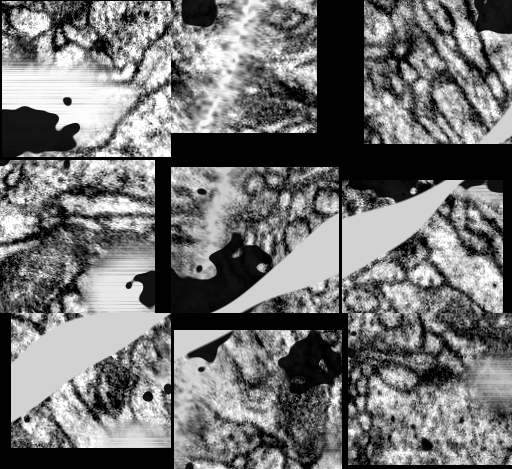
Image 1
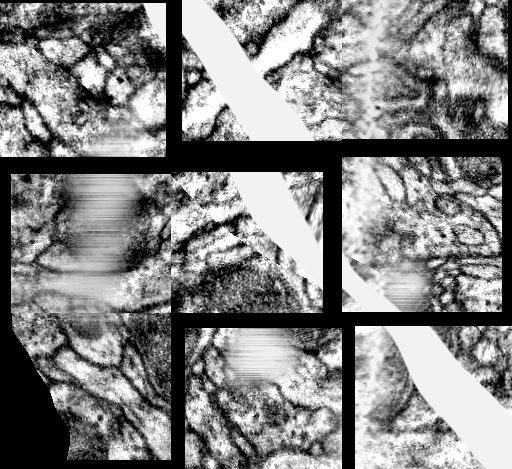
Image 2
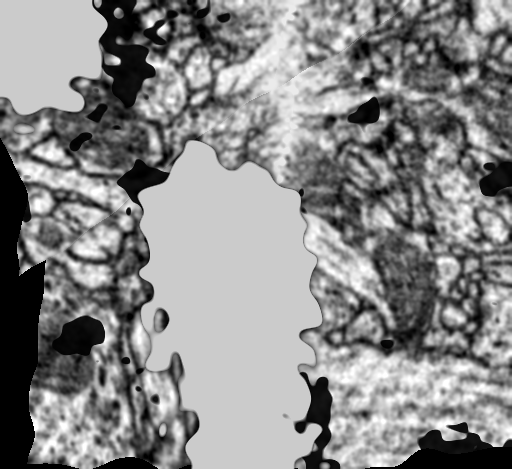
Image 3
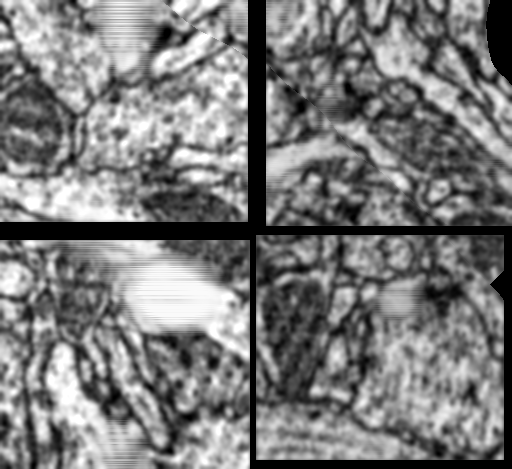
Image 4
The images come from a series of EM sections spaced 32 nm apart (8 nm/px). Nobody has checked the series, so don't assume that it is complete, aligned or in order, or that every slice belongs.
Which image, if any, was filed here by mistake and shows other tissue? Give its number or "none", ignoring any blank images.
none

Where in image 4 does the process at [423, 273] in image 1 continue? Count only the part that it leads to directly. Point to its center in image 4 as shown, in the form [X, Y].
[440, 189]

